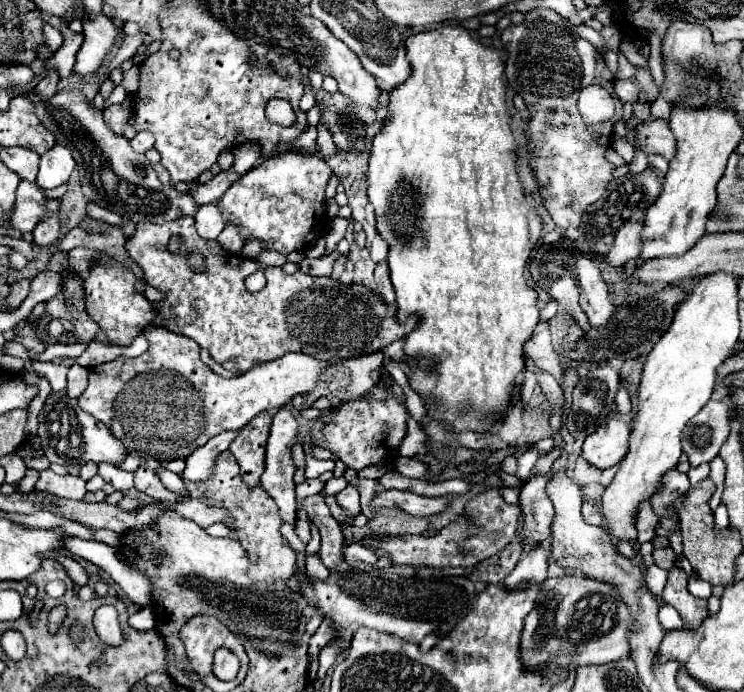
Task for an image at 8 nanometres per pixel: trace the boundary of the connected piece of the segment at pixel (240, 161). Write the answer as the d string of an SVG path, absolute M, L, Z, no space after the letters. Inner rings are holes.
M244 143L244 145L236 147L232 153L234 153L234 165L232 165L234 173L244 175L256 165L256 161L260 157L260 145L258 143Z

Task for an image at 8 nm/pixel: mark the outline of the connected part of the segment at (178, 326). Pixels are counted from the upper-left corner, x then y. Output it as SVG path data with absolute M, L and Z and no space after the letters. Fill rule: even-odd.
M178 217L170 223L154 225L154 223L138 223L136 235L126 241L126 251L130 257L142 267L146 281L164 293L164 299L154 303L154 311L158 311L158 317L152 321L156 327L166 327L170 331L182 333L192 337L200 347L208 349L212 359L216 363L234 361L238 371L244 373L252 369L258 363L272 361L282 357L284 353L310 353L310 357L318 357L318 361L332 361L332 359L348 359L348 357L360 357L368 353L376 353L396 339L404 339L414 325L418 325L418 317L410 317L410 321L400 323L396 319L396 305L388 305L382 295L370 291L364 285L352 283L344 285L332 277L312 277L302 271L296 271L294 275L286 275L280 267L266 269L266 285L264 289L250 293L244 287L244 279L258 271L258 263L242 257L242 255L230 255L222 251L222 247L216 241L206 241L196 233L194 217ZM172 235L180 235L182 245L178 253L168 251L168 243ZM188 251L200 251L206 257L208 271L204 273L192 273L188 267Z

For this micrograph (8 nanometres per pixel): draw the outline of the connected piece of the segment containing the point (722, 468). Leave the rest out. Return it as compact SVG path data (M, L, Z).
M718 455L714 461L710 461L712 465L712 471L710 471L710 479L714 481L716 485L716 493L712 495L712 501L710 501L710 507L716 509L718 503L720 503L720 497L722 497L722 491L724 491L724 479L726 479L726 465L722 461L722 457Z

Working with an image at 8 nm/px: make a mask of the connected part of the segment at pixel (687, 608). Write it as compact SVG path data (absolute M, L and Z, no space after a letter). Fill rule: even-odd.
M678 567L670 571L668 583L662 593L662 601L666 605L672 605L680 613L680 617L690 625L690 629L698 629L698 625L702 625L702 621L708 617L706 599L698 599L690 595L688 577Z

